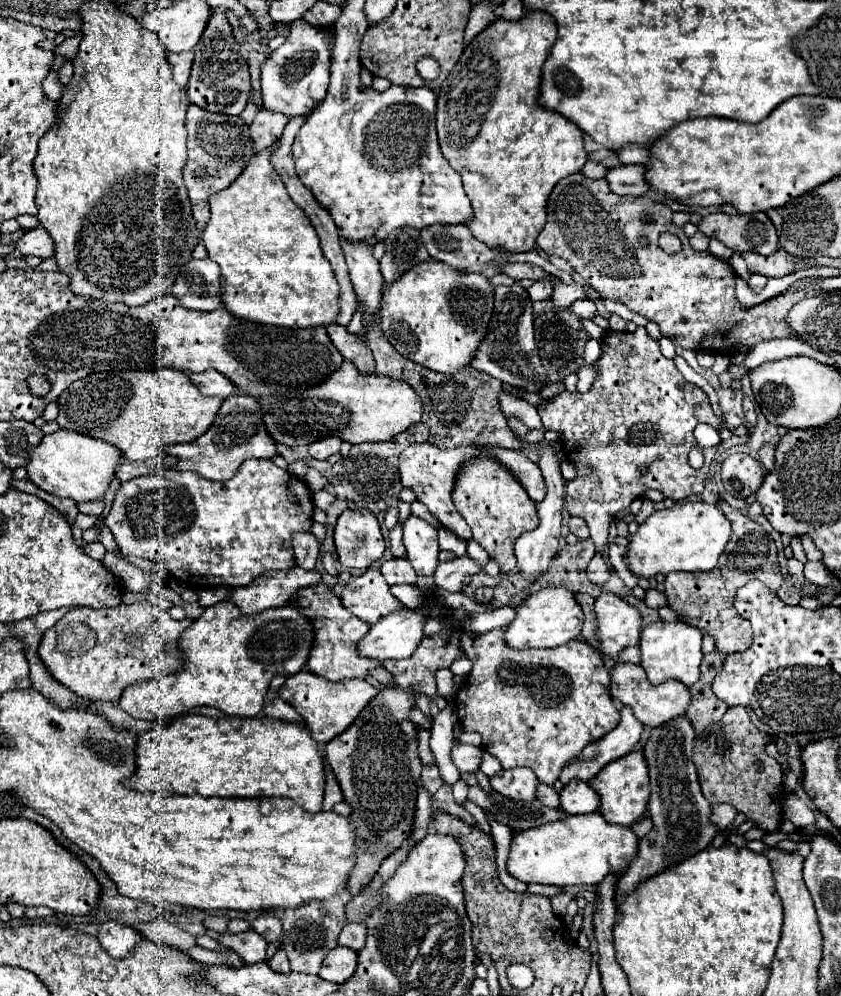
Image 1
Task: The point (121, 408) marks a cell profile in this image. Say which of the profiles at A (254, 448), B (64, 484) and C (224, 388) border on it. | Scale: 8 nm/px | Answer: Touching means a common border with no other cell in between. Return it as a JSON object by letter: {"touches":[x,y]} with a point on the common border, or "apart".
{"A":{"touches":[197,437]},"B":{"touches":[95,438]},"C":{"touches":[200,390]}}

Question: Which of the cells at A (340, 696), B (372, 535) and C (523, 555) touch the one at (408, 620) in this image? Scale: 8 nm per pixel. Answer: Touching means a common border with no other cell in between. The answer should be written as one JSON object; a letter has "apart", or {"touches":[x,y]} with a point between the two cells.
{"A":"apart","B":"apart","C":"apart"}

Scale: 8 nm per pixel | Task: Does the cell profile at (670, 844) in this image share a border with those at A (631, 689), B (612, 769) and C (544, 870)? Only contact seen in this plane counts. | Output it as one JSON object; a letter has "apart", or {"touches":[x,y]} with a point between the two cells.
{"A":{"touches":[668,721]},"B":{"touches":[647,776]},"C":{"touches":[632,858]}}

